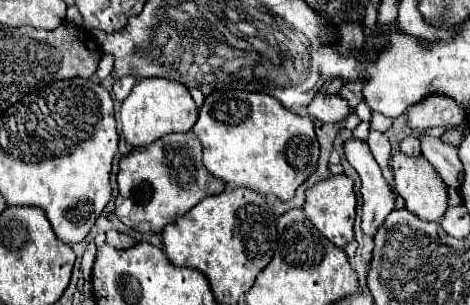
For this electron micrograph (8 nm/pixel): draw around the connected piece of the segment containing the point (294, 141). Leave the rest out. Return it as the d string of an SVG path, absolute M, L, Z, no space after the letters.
M215 90L205 98L193 132L203 144L203 164L211 176L223 180L225 184L255 190L263 196L273 194L287 202L295 196L295 190L317 170L319 142L313 130L313 120L309 116L289 112L277 98L269 94L247 90Z

